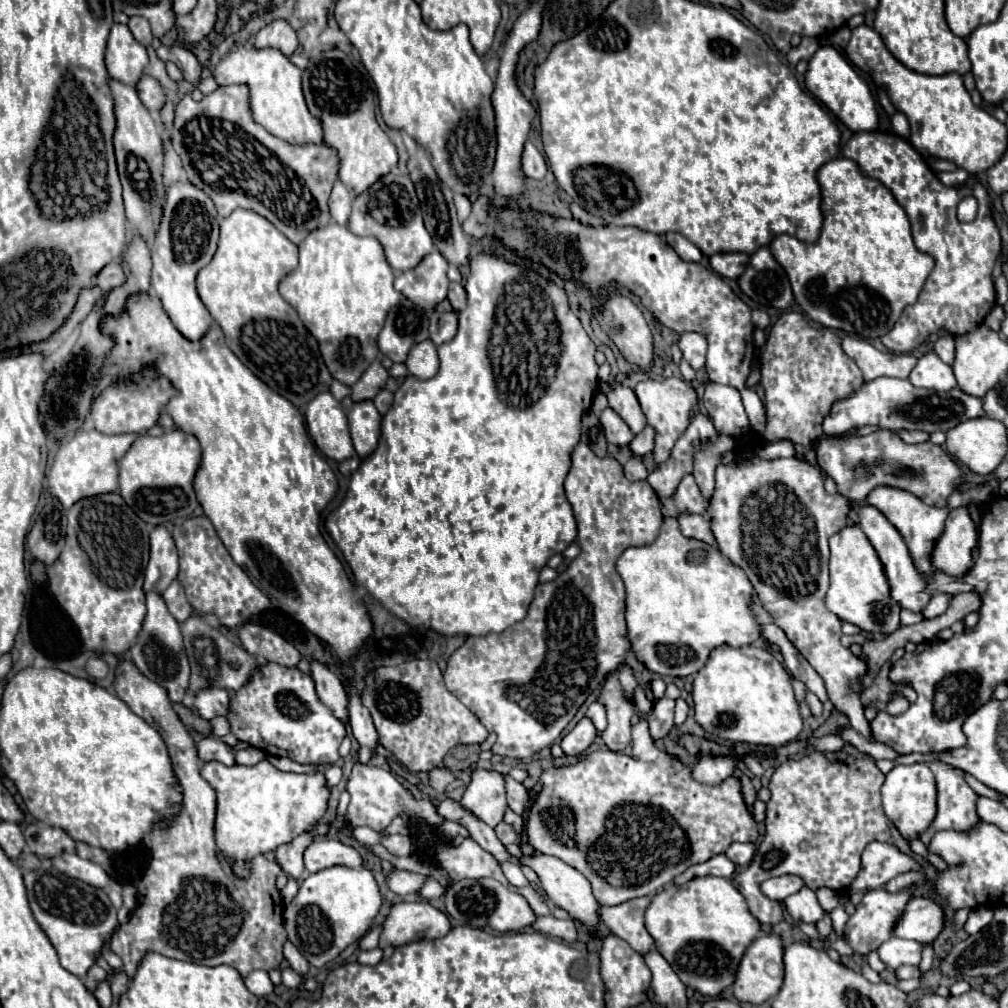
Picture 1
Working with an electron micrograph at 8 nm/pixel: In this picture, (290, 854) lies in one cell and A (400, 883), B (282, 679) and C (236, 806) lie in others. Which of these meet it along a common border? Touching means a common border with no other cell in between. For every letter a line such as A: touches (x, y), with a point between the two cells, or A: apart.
A: apart
B: apart
C: touches (293, 839)

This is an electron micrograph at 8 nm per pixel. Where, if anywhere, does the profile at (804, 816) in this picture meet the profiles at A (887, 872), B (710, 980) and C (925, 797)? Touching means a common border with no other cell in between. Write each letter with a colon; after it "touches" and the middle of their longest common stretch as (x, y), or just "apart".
A: touches (860, 859)
B: touches (747, 903)
C: touches (881, 799)

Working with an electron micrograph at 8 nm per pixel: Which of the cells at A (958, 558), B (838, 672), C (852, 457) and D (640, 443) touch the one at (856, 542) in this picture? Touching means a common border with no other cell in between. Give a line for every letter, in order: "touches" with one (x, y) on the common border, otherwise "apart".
A: apart
B: touches (828, 575)
C: apart
D: apart

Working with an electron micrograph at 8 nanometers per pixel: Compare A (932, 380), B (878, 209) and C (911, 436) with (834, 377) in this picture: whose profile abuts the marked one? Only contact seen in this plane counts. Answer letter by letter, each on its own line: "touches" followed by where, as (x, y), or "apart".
A: apart
B: touches (815, 323)
C: apart

